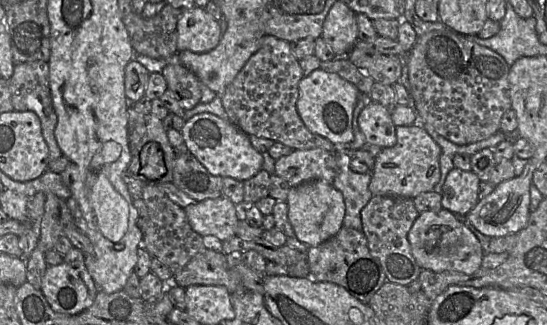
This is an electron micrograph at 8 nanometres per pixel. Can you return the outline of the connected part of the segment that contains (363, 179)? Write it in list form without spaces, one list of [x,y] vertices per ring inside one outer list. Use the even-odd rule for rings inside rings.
[[[334,153],[339,173],[332,185],[339,190],[345,202],[343,227],[362,230],[361,211],[373,197],[369,189],[371,173],[357,173],[350,168],[350,158],[345,153]]]

